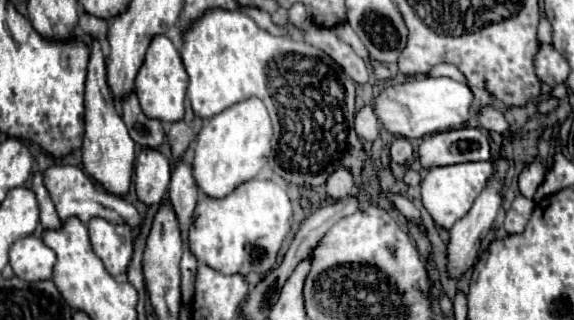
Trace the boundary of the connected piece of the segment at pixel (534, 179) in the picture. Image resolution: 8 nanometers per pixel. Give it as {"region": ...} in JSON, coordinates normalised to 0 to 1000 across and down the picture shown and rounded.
{"region":[[[936,506],[922,513],[911,538],[908,538],[908,575],[904,575],[904,594],[915,619],[929,625],[932,619],[932,600],[939,588],[939,575],[946,569],[946,550],[949,550],[949,525]]]}

